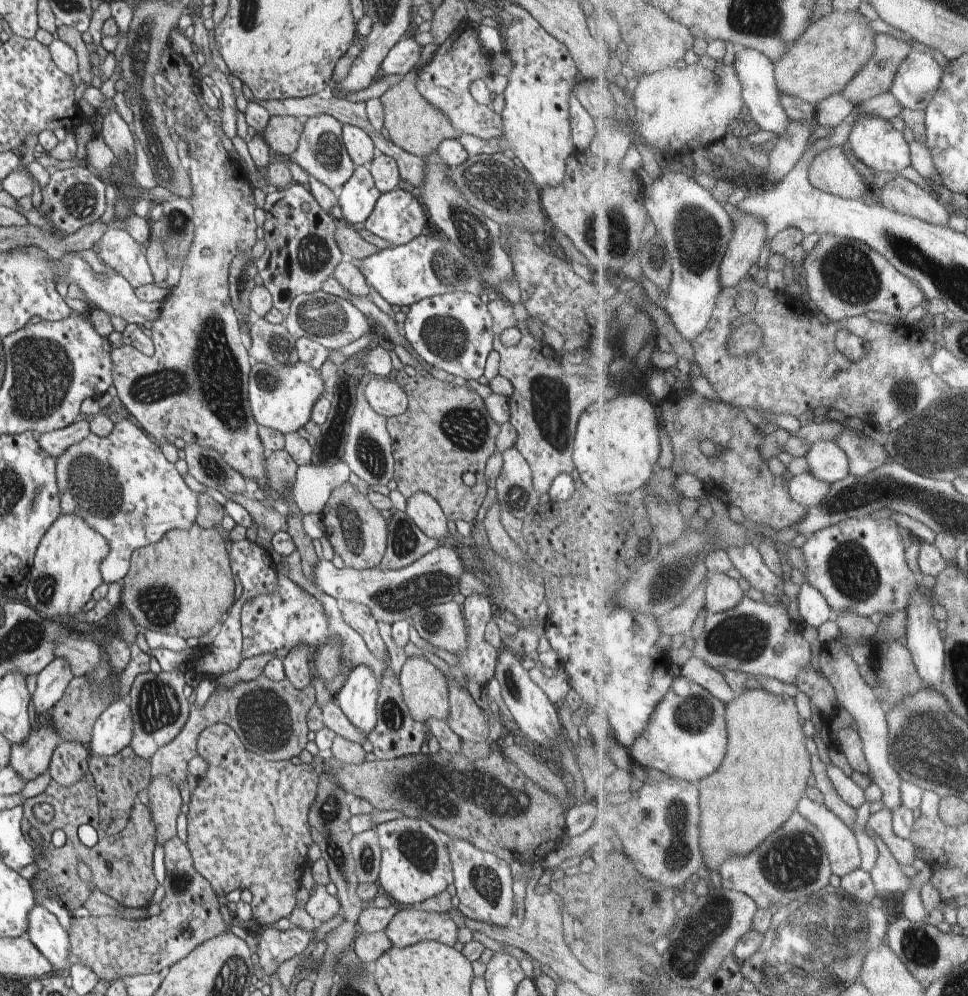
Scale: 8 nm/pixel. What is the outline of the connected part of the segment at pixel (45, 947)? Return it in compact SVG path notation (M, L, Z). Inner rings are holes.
M35 906L29 914L28 936L36 949L50 962L53 972L66 973L71 968L71 943L58 918L44 907Z

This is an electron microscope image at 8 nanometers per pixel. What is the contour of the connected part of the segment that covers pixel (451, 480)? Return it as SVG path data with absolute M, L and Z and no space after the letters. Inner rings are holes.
M401 370L397 375L396 382L407 395L408 405L403 414L387 418L387 430L392 440L395 463L393 482L396 480L396 486L394 484L392 486L400 491L406 499L411 498L418 491L424 491L425 494L430 494L434 499L440 501L439 506L447 521L451 520L455 523L457 520L463 520L473 526L478 510L487 494L485 467L490 456L497 450L495 443L500 426L490 417L478 390L470 388L466 382L462 382L460 379L455 382L447 382L436 379L430 373L418 373L414 377L410 377L404 370ZM466 472L471 472L476 477L474 486L466 486L463 483L462 476Z

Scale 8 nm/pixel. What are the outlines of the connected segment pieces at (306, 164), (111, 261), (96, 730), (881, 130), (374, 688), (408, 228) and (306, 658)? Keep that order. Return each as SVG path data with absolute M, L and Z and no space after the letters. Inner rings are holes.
M328 114L310 116L308 122L303 126L297 150L294 150L294 153L287 157L290 161L296 161L307 174L312 175L331 191L350 180L356 168L344 147L342 128L343 124Z
M110 226L98 243L100 261L126 278L133 289L153 282L144 247L124 229Z
M117 697L96 720L86 748L90 754L112 757L127 750L133 738L128 700Z
M867 115L858 122L850 146L865 164L889 174L913 166L913 144L890 120Z
M364 665L356 666L336 697L349 724L357 729L360 736L368 737L377 724L379 698L377 682L372 671Z
M403 184L388 193L381 194L373 212L364 224L368 232L374 234L375 237L386 240L392 246L406 245L419 235L432 231L419 194Z
M305 645L294 647L282 660L287 679L297 690L305 690L311 685L311 656L313 650Z

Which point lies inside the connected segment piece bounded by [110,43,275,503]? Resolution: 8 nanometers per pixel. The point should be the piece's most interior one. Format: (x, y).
(194, 387)

